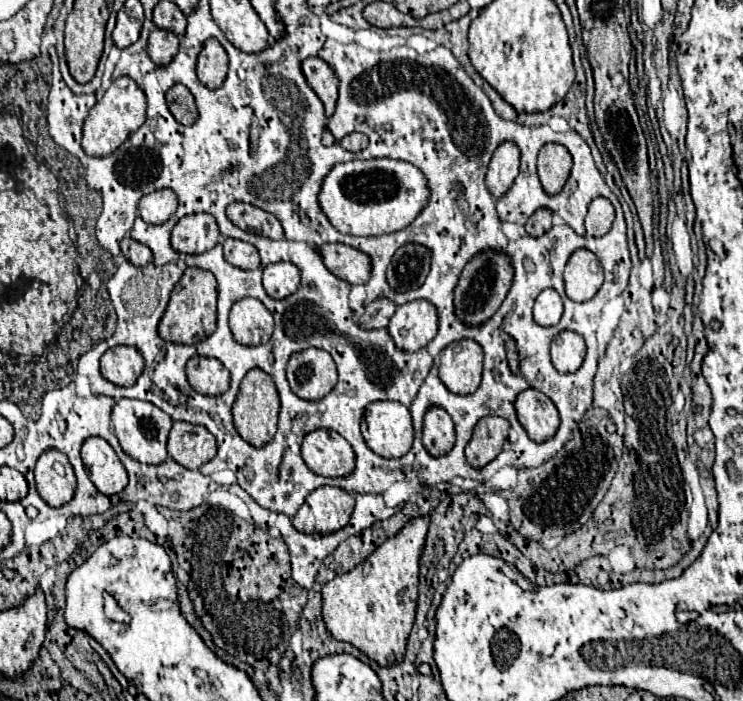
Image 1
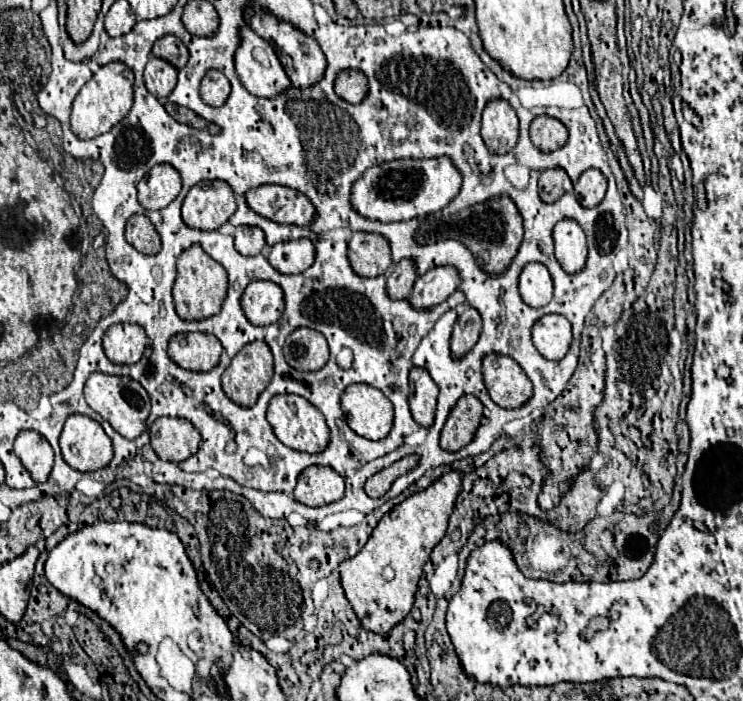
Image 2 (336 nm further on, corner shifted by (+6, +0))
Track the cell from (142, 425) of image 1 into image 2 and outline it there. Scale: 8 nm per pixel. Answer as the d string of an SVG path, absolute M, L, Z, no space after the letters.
M91 372L87 382L85 382L85 400L121 436L137 438L145 430L145 420L149 416L151 402L149 402L145 388L137 380L133 380L129 376L109 376L109 374L103 374L103 372Z

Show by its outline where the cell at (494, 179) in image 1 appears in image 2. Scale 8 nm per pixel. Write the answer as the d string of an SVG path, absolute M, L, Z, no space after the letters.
M491 100L483 110L481 136L489 150L507 154L519 138L519 120L507 100Z

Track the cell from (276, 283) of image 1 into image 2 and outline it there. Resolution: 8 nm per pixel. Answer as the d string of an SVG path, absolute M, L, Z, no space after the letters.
M289 240L279 242L269 252L269 262L283 274L301 274L315 260L315 246L311 240Z

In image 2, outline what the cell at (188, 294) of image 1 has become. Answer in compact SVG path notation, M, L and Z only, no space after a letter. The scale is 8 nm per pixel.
M193 244L191 248L183 250L177 260L177 280L173 286L177 314L183 320L201 320L217 314L227 296L227 286L227 270L219 262L215 262L199 244Z

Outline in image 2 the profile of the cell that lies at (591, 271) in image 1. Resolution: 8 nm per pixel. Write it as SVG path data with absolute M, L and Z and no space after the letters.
M571 218L559 220L553 228L553 242L555 242L555 258L559 260L565 272L575 274L585 266L587 260L585 232L575 220Z

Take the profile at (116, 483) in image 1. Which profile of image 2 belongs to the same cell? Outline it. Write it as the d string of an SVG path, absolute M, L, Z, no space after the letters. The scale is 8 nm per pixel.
M71 414L65 420L59 446L63 460L79 472L95 472L105 468L113 458L111 438L99 422L83 414Z

